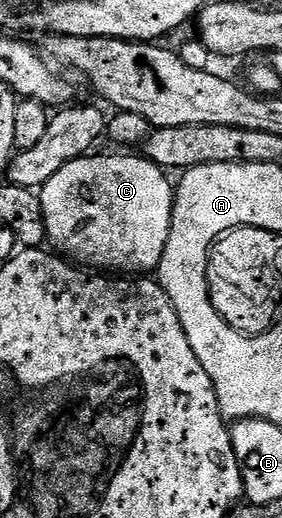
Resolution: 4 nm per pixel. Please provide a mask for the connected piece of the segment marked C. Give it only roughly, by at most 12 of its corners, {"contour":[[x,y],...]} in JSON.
{"contour":[[69,162],[50,243],[95,270],[158,269],[175,205],[150,162]]}

